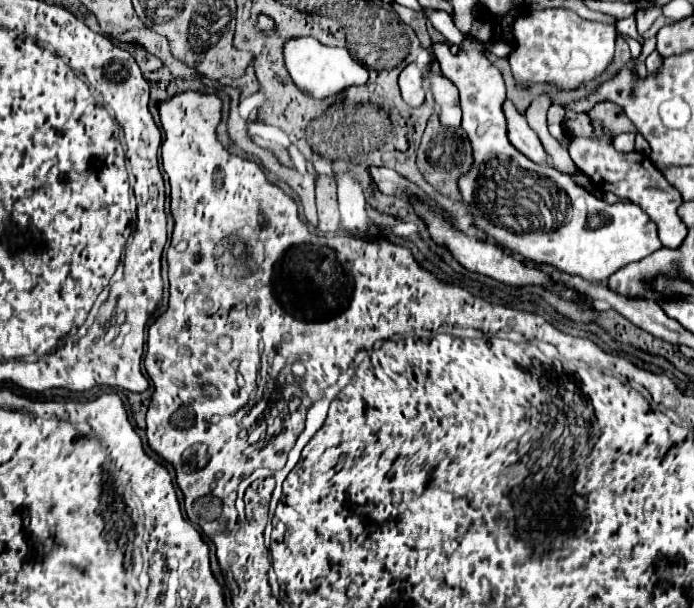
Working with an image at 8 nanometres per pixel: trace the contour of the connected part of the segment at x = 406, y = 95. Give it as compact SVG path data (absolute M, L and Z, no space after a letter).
M407 65L403 73L399 75L399 87L401 87L401 97L407 105L419 107L425 99L423 93L423 73L417 69L417 65Z

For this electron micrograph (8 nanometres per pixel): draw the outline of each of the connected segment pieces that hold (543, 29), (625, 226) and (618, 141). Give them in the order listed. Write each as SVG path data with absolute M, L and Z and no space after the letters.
M525 9L515 17L513 25L515 51L509 57L511 71L521 83L541 83L555 85L557 89L577 87L605 71L613 59L617 29L607 23L581 19L569 9L545 9L531 11Z
M471 37L471 41L465 41L459 47L459 55L451 55L445 43L437 43L433 45L433 49L439 59L443 75L451 79L461 93L461 109L463 109L461 127L465 129L473 145L475 165L465 177L459 179L459 189L465 197L465 203L471 205L473 209L473 223L479 231L485 231L499 245L521 255L523 259L537 261L537 263L551 263L553 267L565 273L581 275L583 279L589 281L605 281L627 263L641 261L651 251L661 249L661 241L657 237L657 225L647 217L647 213L643 213L643 209L639 209L639 205L629 201L607 203L595 197L593 193L577 187L571 181L571 177L557 171L555 167L537 165L529 161L509 143L505 117L501 111L501 105L505 101L505 83L497 67L493 67L491 61L487 59L481 41Z
M623 133L613 140L613 145L618 151L631 152L635 149L635 133Z

